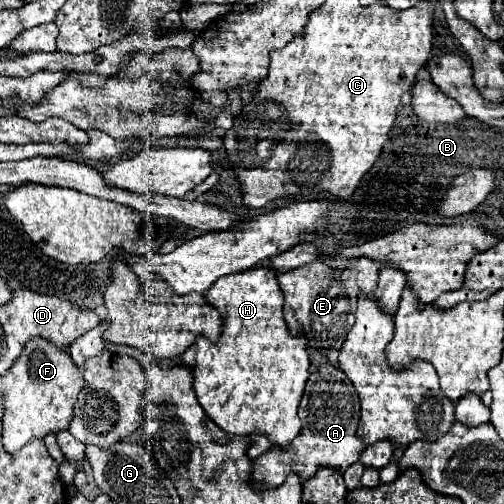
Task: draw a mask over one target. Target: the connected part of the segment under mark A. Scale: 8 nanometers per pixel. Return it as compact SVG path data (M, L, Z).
M323 364L311 372L305 384L305 396L299 406L299 418L303 422L301 432L287 448L271 448L255 460L253 480L261 488L283 484L289 472L297 472L301 480L307 480L317 472L319 466L333 466L345 472L345 468L355 464L365 450L363 440L357 436L359 396L339 366Z

